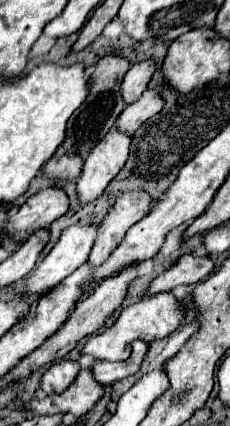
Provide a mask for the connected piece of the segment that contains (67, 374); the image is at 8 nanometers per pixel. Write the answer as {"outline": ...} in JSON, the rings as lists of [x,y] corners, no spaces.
{"outline":[[[61,360],[55,362],[39,380],[39,386],[45,394],[59,394],[63,390],[67,390],[71,386],[71,380],[75,380],[75,376],[79,374],[81,366],[79,362],[73,360]]]}

